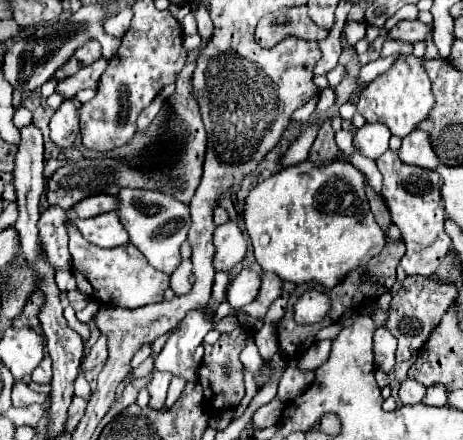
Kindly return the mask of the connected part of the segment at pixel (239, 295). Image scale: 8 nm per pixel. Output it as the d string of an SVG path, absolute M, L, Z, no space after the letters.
M243 268L235 280L229 282L227 290L227 302L233 308L243 308L245 304L253 302L257 298L257 292L261 290L261 276L253 270Z

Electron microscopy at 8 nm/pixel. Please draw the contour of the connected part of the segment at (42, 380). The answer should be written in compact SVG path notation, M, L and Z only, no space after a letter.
M45 356L41 366L35 368L35 372L33 372L33 382L37 382L37 384L51 384L51 378L53 378L51 360L49 360L49 356Z

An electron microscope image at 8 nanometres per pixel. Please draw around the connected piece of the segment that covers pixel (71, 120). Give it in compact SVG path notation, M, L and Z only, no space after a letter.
M63 100L59 110L51 118L51 140L57 146L71 146L75 142L75 134L79 130L79 112L73 100Z

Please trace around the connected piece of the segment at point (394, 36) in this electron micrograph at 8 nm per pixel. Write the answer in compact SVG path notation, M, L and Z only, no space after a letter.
M401 20L399 24L395 24L389 30L389 38L391 40L403 40L403 42L417 42L417 40L425 40L425 36L429 34L429 26L421 24L419 20Z

